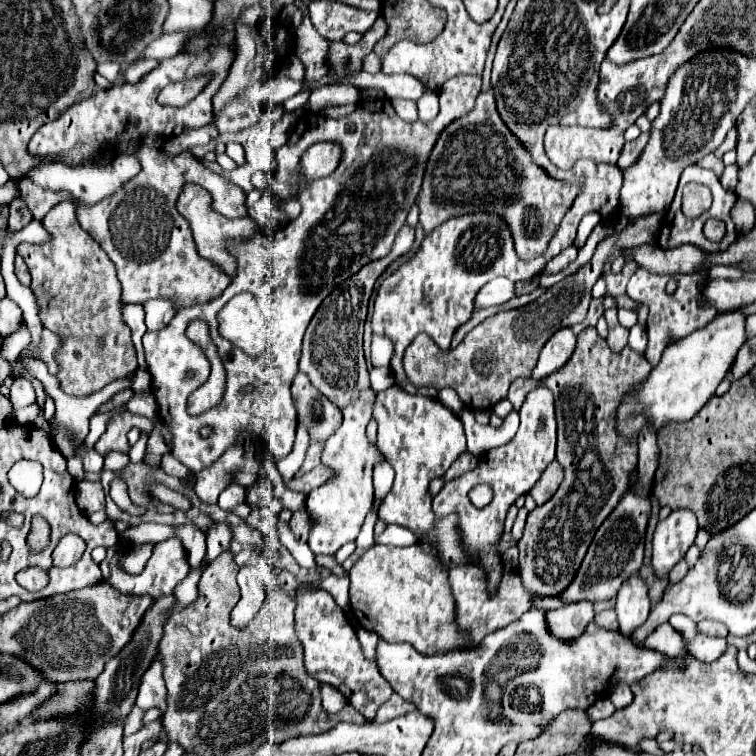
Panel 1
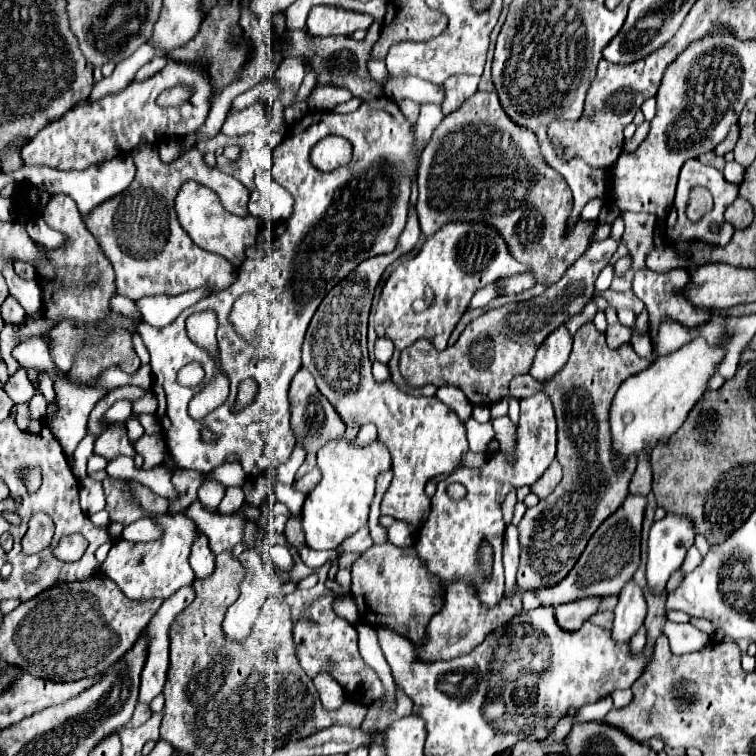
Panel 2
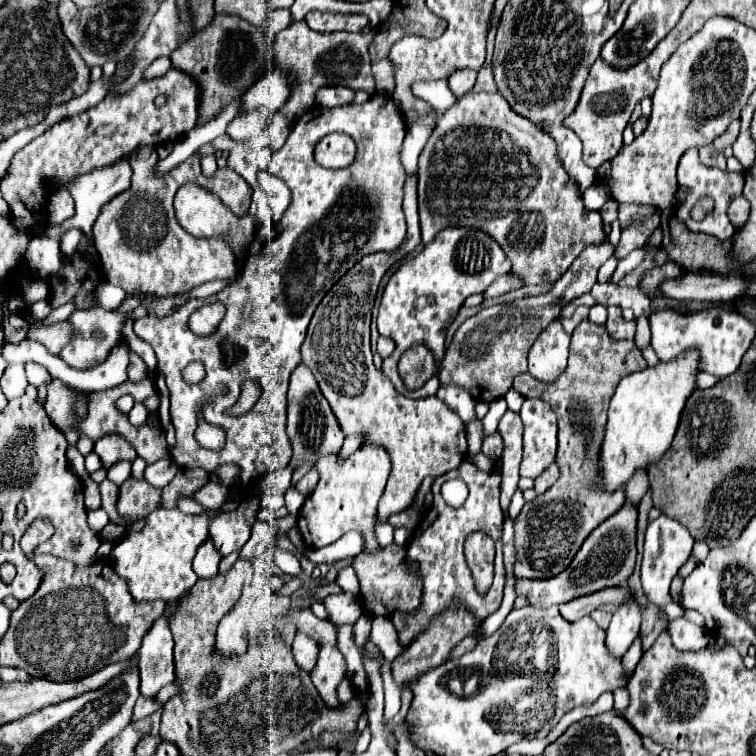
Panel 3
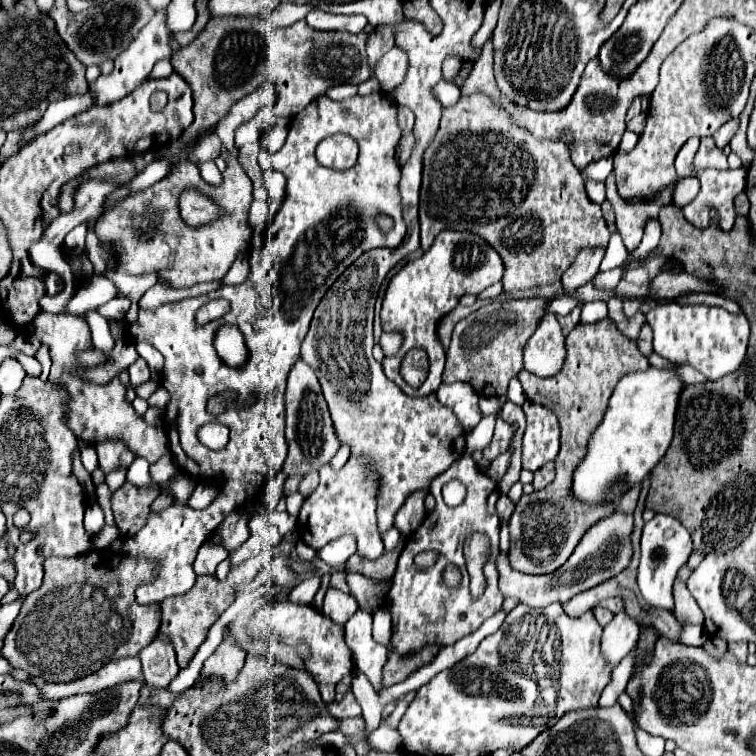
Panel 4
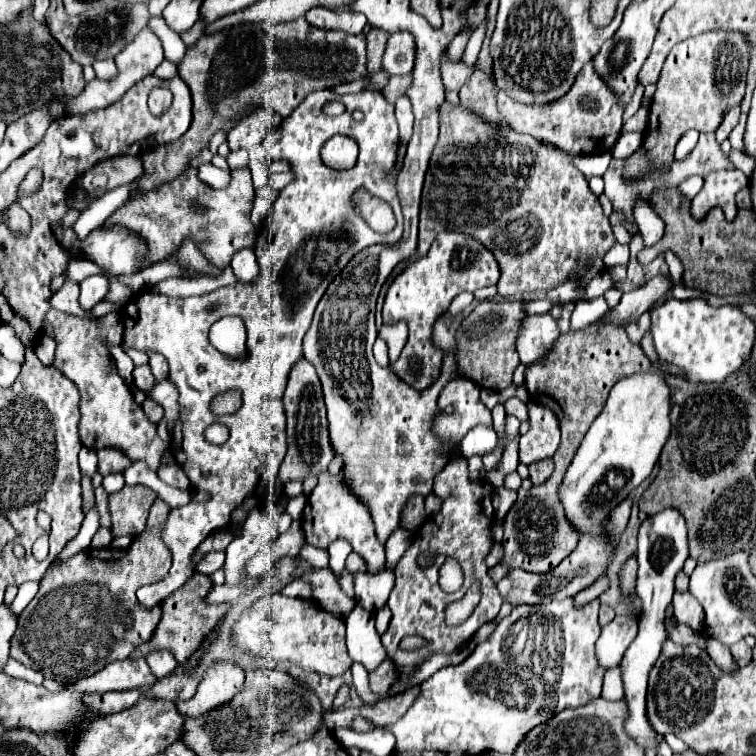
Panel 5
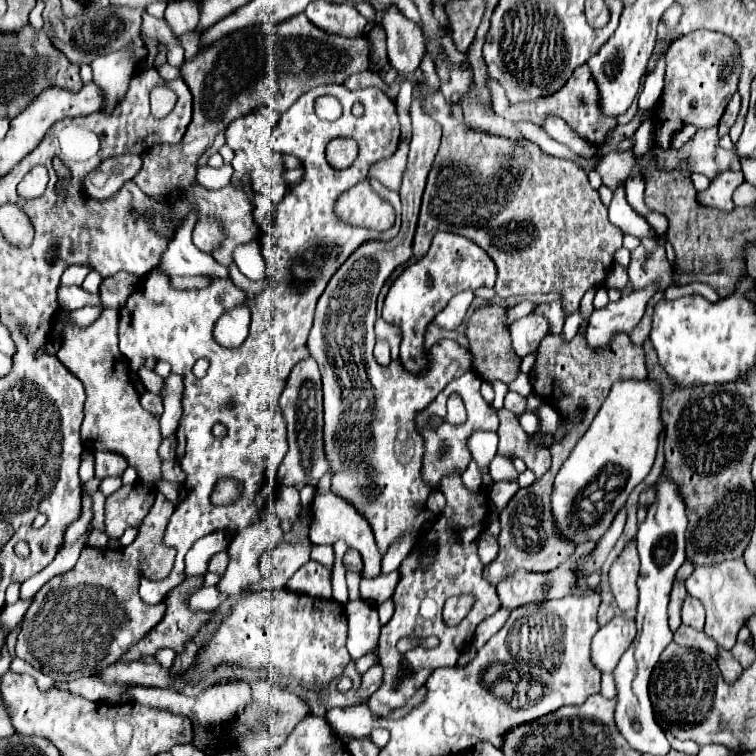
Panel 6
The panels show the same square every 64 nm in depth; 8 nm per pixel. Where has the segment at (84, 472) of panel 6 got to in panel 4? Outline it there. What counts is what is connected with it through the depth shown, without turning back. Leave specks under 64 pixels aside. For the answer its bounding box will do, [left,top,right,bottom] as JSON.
[80,446,98,472]

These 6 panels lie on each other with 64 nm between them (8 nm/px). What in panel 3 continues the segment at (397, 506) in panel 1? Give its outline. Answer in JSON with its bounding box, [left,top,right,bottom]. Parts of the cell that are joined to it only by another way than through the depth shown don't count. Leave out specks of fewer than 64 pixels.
[302,176,466,522]

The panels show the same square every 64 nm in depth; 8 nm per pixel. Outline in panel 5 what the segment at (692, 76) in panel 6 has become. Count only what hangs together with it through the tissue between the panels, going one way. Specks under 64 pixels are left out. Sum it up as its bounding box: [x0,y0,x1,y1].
[622,30,750,180]

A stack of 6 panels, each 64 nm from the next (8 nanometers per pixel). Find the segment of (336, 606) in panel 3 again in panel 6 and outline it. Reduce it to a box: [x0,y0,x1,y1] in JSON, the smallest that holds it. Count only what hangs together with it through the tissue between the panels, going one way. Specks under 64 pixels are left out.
[286,562,332,600]

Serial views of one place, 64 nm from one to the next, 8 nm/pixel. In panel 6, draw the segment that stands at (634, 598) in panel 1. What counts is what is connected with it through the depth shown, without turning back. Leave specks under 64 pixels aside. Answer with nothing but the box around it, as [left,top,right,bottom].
[592,616,636,672]

